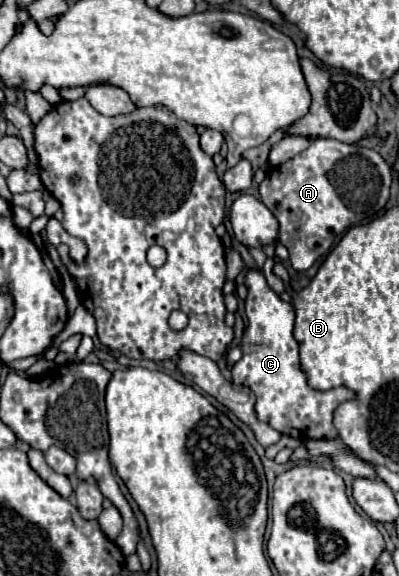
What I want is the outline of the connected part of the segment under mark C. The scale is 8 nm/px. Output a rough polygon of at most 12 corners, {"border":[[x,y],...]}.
{"border":[[259,270],[233,384],[257,420],[297,440],[337,438],[349,388],[313,390],[295,310]]}

